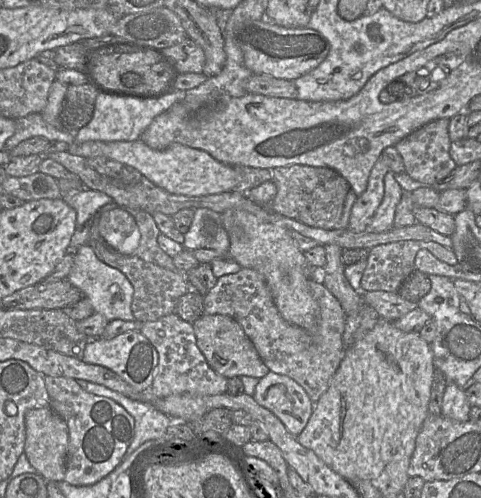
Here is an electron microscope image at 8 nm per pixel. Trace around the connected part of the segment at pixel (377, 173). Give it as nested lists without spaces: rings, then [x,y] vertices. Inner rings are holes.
[[[380,157],[374,164],[366,190],[352,206],[348,229],[355,233],[368,230],[369,222],[381,204],[384,196],[384,177],[389,171],[388,165]]]

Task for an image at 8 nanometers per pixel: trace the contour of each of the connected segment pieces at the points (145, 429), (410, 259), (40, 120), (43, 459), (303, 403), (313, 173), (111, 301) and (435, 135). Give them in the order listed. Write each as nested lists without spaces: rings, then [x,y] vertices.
[[[82,379],[76,381],[86,392],[114,400],[133,417],[135,421],[135,434],[125,453],[126,456],[130,456],[146,441],[165,439],[165,434],[172,418],[155,409],[153,405],[131,400],[103,385]]]
[[[404,240],[380,244],[368,251],[367,265],[360,281],[361,290],[359,291],[398,292],[406,278],[416,269],[415,258],[421,249],[430,251],[436,258],[449,265],[456,265],[458,262],[452,248],[449,249],[433,241]]]
[[[32,113],[24,118],[15,119],[15,123],[16,130],[5,143],[7,151],[35,136],[42,136],[50,141],[63,141],[69,146],[75,142],[74,133],[47,123],[41,113]]]
[[[50,406],[30,409],[25,413],[24,454],[36,472],[47,482],[62,482],[66,473],[66,454],[69,442],[68,426]]]
[[[269,371],[259,379],[253,397],[260,406],[271,411],[295,437],[304,430],[313,412],[313,402],[304,388],[283,374]]]
[[[288,165],[271,169],[277,193],[267,206],[272,212],[325,230],[338,229],[346,196],[351,189],[347,180],[328,167]]]
[[[88,243],[77,248],[74,264],[67,280],[82,292],[83,297],[89,299],[95,313],[102,314],[109,321],[135,320],[131,310],[134,292],[132,284],[120,270],[101,261]]]
[[[449,119],[434,120],[412,132],[396,145],[403,159],[405,173],[412,179],[432,187],[435,183],[446,178],[457,166],[450,156]]]

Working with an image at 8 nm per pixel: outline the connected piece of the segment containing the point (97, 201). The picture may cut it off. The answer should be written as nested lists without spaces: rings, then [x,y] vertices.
[[[85,187],[72,194],[66,194],[63,198],[68,205],[76,210],[78,226],[91,222],[91,219],[103,206],[113,201],[109,195],[102,191]]]

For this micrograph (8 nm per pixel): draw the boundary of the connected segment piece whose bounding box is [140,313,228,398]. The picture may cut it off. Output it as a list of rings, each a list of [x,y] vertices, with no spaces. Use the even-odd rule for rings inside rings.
[[[171,313],[156,321],[144,322],[140,332],[158,352],[158,365],[152,382],[152,392],[158,398],[173,394],[217,395],[227,392],[228,379],[216,373],[207,363],[196,343],[193,324]]]

